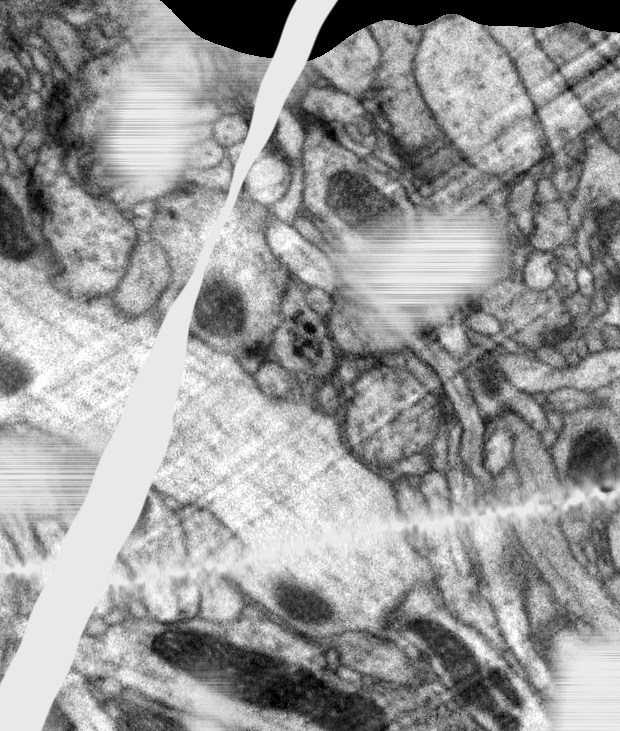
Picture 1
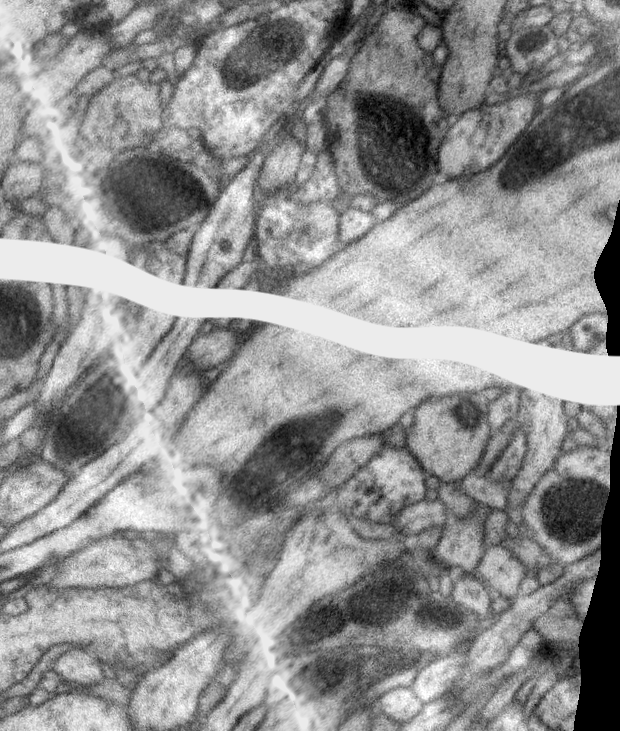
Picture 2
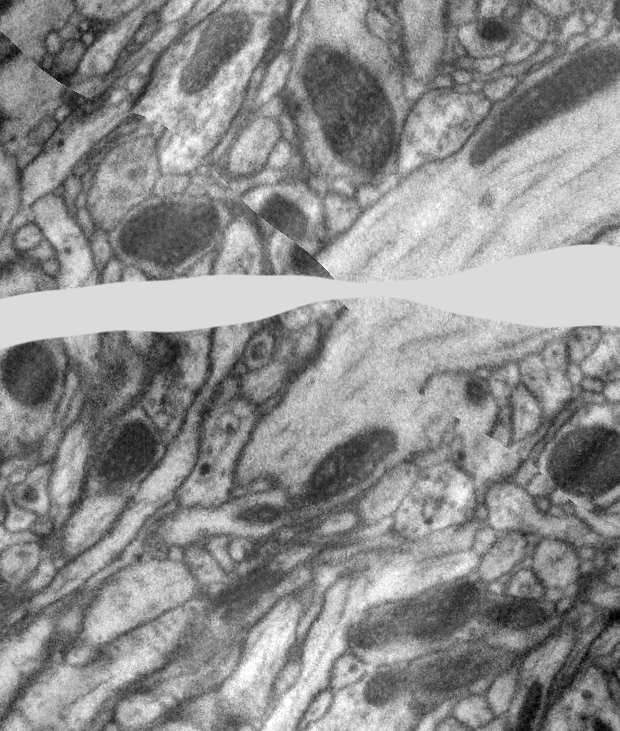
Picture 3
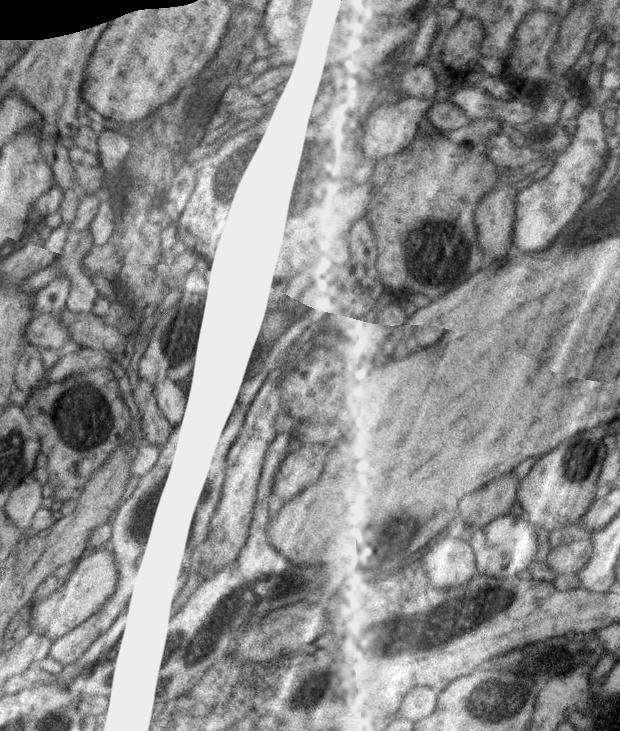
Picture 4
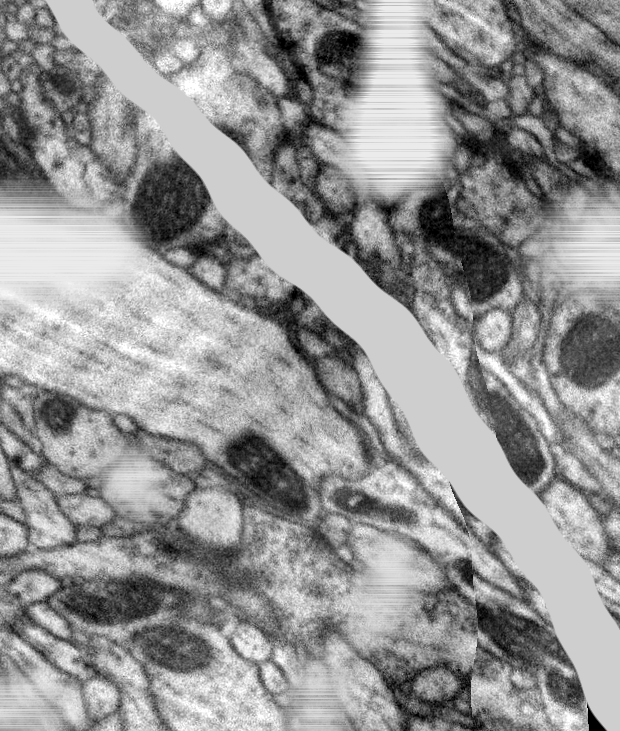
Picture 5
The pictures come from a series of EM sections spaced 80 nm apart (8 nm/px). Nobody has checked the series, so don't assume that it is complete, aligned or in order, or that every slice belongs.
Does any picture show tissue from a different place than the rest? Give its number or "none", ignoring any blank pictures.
none

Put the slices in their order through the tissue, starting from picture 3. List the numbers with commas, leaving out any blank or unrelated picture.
3, 2, 5, 4, 1

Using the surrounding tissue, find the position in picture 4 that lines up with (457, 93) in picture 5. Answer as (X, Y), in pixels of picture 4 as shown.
(160, 150)

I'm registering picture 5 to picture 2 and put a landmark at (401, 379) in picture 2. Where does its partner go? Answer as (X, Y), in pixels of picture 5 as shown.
(134, 386)

